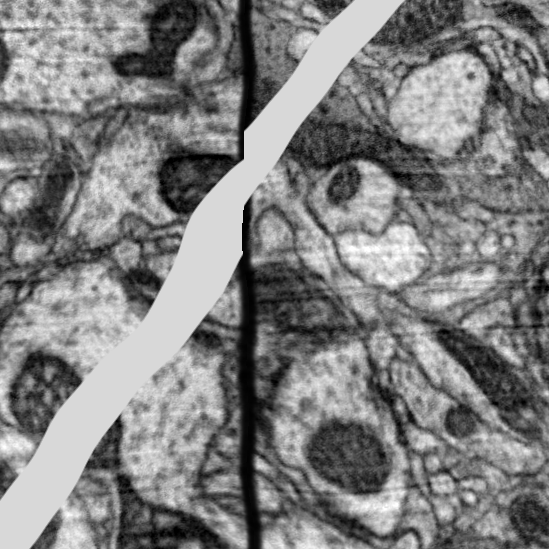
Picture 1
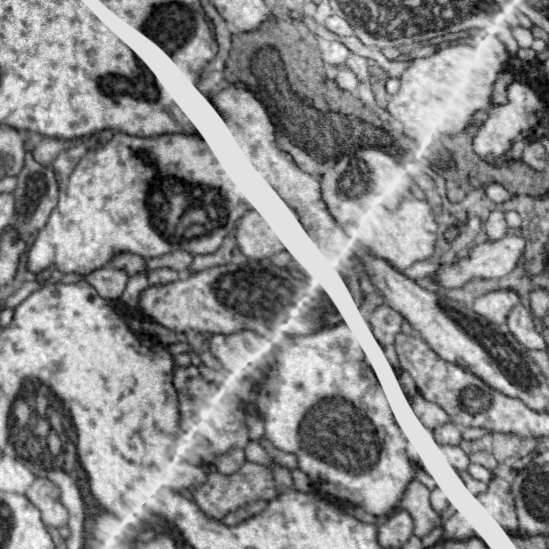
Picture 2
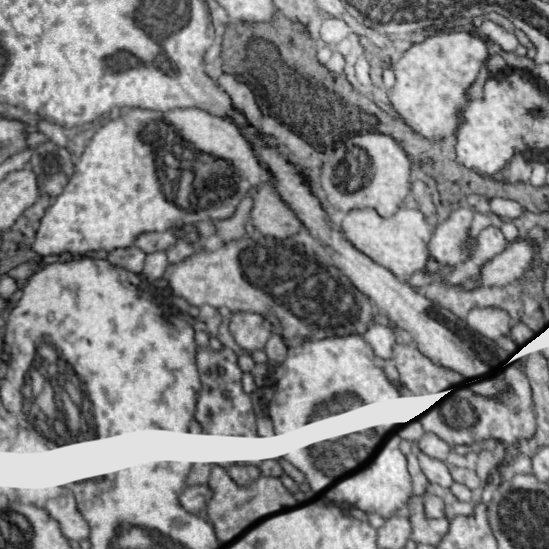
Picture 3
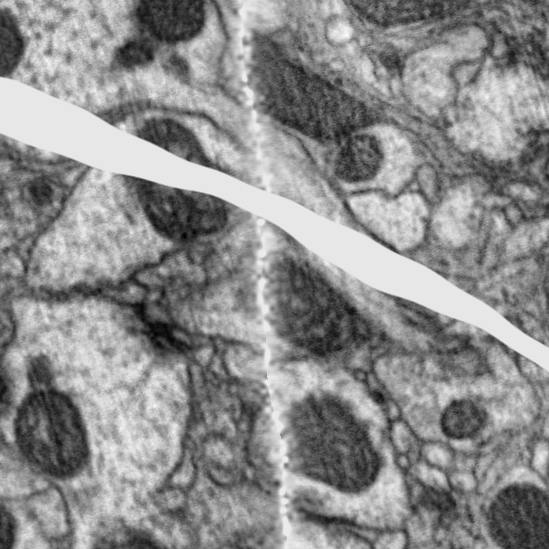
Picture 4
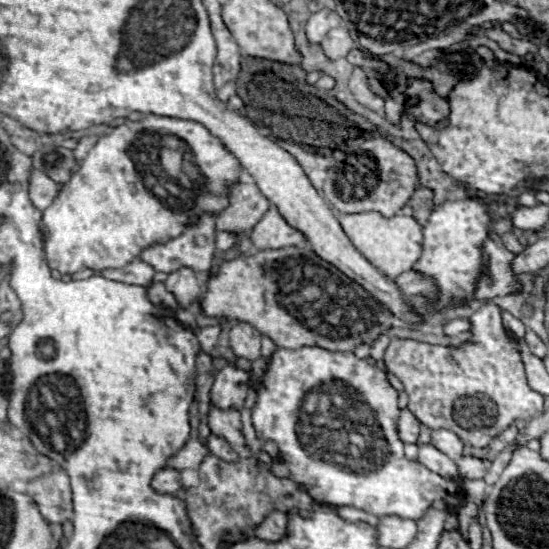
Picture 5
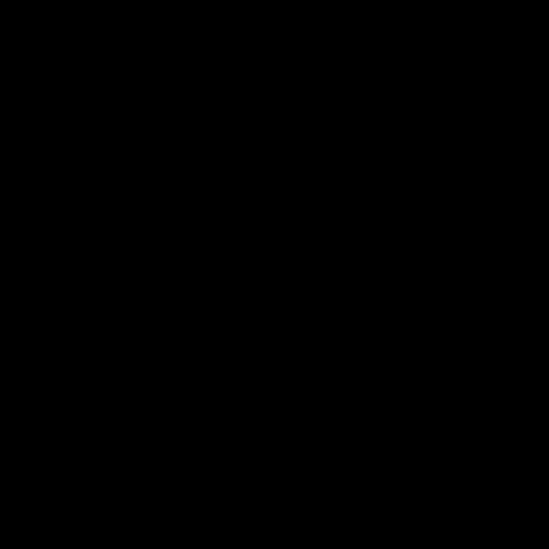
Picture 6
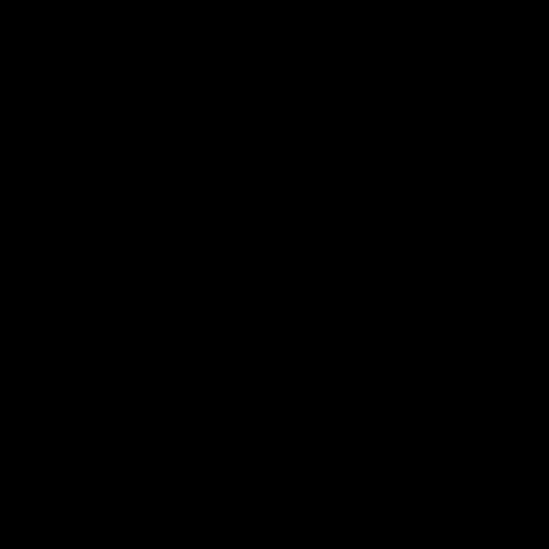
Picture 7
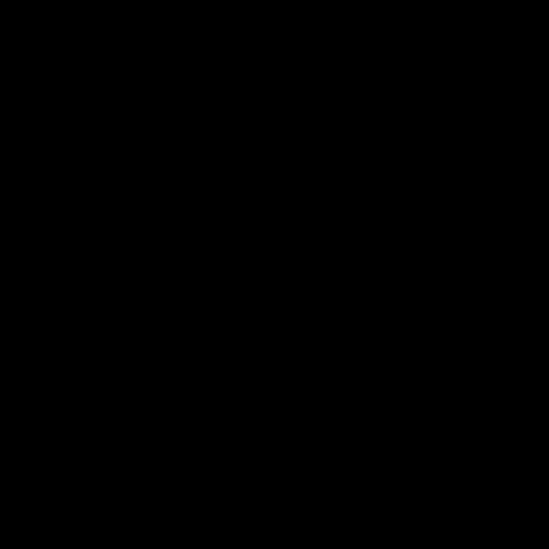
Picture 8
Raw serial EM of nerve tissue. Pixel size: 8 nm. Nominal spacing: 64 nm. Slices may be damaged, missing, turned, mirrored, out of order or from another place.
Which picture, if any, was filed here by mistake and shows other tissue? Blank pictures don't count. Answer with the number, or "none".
none

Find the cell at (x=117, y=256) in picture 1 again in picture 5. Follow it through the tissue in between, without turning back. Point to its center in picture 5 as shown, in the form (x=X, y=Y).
(x=139, y=273)

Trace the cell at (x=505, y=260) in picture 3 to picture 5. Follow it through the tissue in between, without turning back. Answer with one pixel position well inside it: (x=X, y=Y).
(x=544, y=252)

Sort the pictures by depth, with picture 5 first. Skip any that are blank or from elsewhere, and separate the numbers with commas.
5, 4, 3, 2, 1

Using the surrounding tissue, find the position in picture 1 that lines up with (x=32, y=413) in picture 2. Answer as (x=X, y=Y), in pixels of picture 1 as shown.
(x=37, y=382)

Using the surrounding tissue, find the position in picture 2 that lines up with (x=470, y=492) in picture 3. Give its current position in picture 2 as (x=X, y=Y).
(x=487, y=473)

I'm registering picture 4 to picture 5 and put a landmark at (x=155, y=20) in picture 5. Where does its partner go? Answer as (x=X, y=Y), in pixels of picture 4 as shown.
(x=164, y=8)

